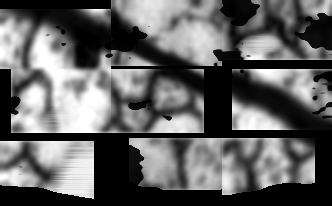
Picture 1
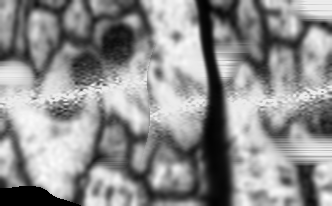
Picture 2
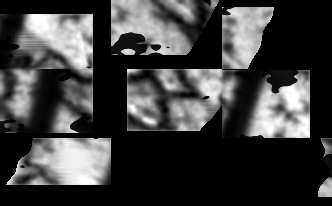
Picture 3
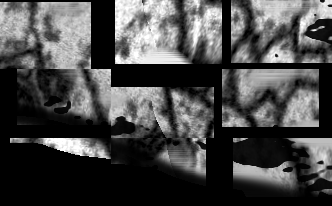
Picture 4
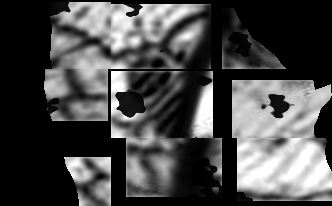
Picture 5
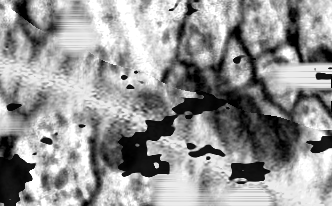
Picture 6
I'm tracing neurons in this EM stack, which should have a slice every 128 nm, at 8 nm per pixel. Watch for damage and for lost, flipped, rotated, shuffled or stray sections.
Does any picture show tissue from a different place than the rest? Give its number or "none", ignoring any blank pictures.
none

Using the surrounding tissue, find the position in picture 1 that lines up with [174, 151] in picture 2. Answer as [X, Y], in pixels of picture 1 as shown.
[168, 85]

